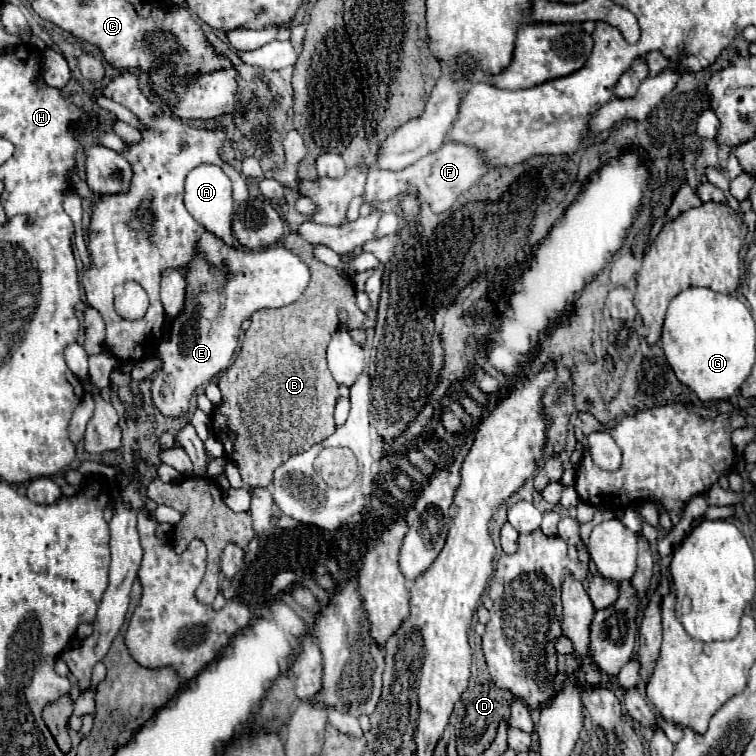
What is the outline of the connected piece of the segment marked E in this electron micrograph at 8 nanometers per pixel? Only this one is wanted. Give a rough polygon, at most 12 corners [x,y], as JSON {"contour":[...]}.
{"contour":[[212,233],[160,343],[152,399],[170,419],[228,369],[240,323],[296,301],[310,269],[284,245]]}

